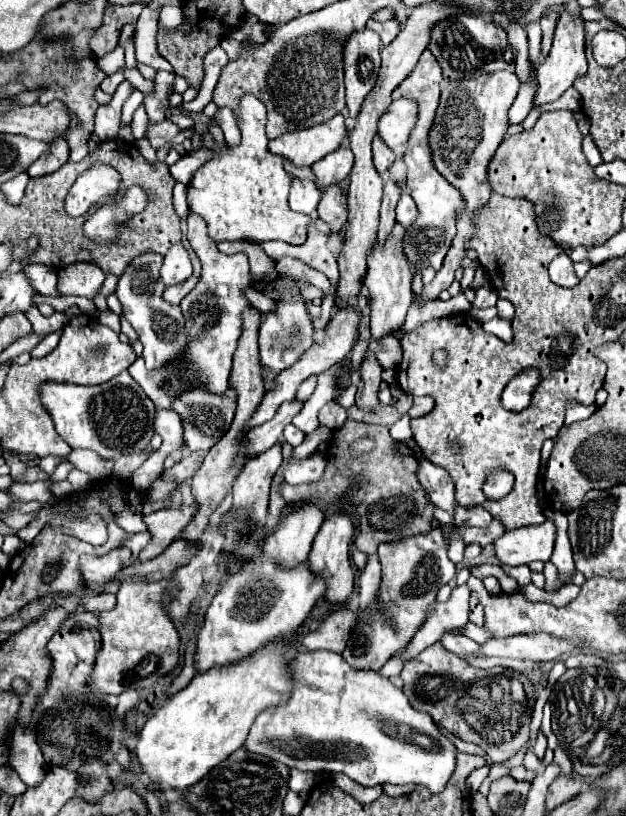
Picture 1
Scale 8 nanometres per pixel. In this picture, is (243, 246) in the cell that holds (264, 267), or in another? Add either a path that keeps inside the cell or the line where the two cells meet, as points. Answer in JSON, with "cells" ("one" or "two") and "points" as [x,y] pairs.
{"cells":"one","points":[[257,253]]}

